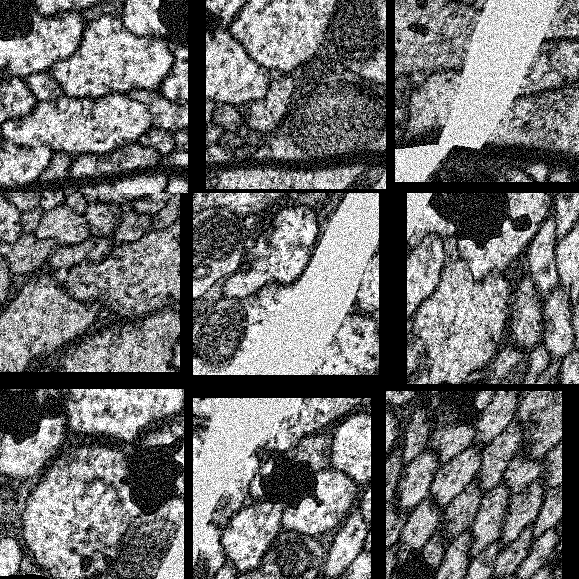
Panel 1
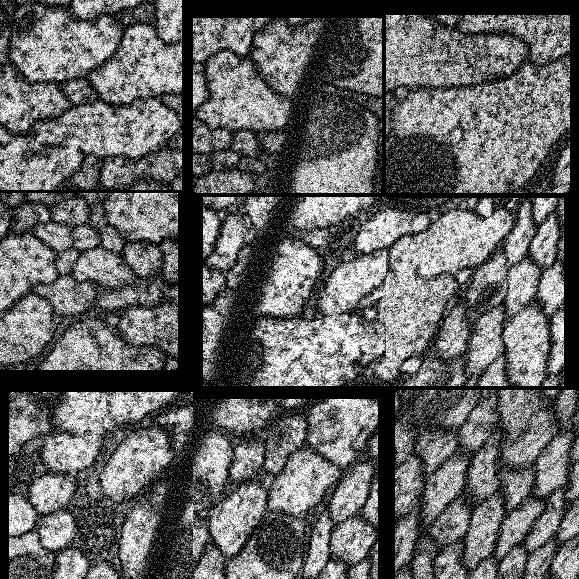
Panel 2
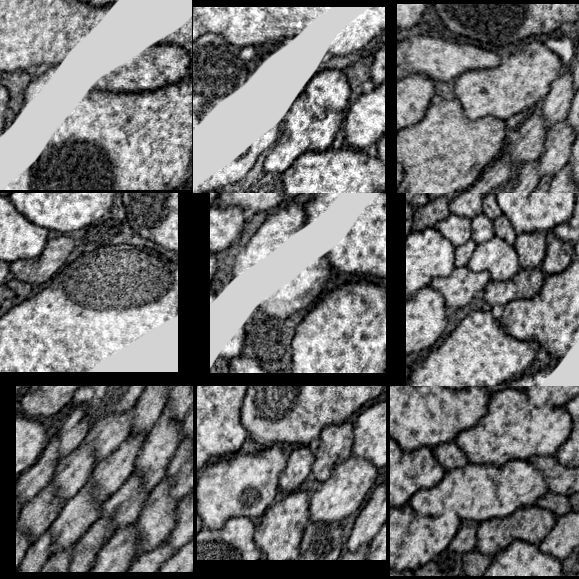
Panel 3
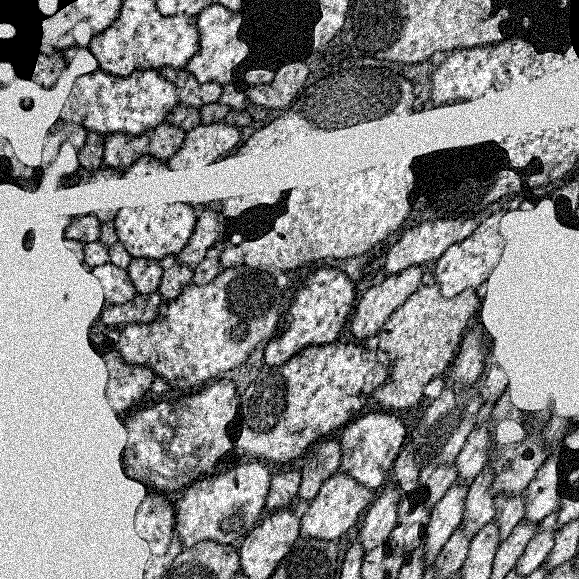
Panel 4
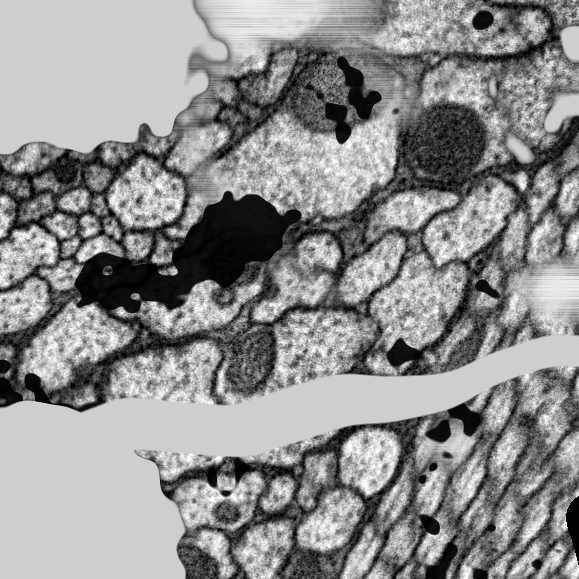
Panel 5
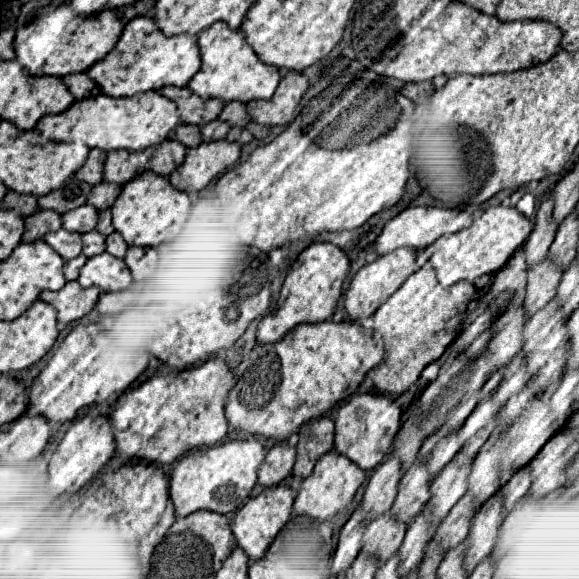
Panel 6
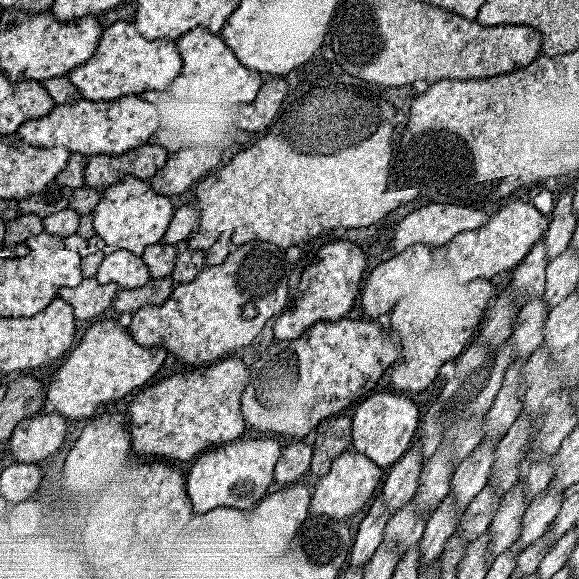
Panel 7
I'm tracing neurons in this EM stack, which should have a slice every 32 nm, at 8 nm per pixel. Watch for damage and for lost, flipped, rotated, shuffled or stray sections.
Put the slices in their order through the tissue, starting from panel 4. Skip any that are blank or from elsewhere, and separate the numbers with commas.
4, 2, 6, 7, 1, 5, 3

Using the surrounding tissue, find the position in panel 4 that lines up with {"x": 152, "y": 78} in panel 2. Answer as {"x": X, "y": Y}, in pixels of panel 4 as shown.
{"x": 149, "y": 50}

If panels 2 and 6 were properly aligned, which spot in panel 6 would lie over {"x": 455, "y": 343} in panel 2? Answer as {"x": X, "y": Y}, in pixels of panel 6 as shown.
{"x": 472, "y": 348}

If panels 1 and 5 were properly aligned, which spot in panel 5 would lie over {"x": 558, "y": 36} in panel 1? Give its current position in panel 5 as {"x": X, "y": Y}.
{"x": 520, "y": 1}

